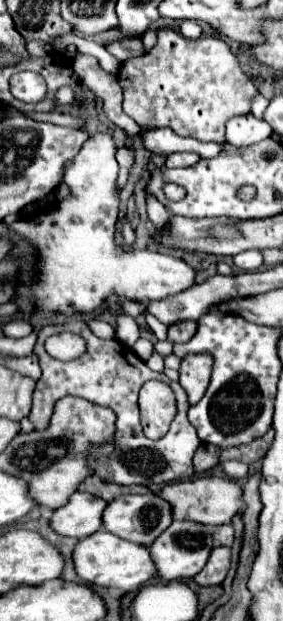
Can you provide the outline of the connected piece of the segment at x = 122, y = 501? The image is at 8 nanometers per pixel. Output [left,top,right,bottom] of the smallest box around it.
[103,494,173,546]

